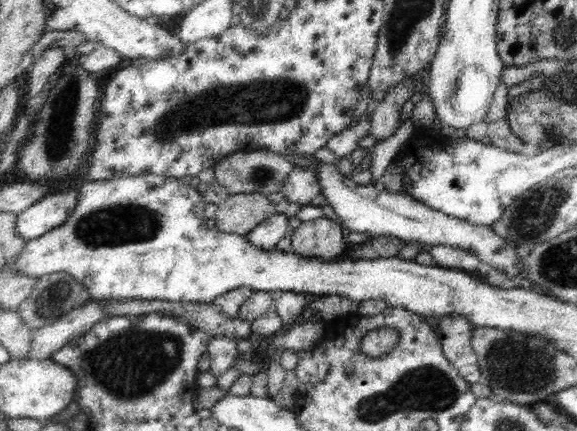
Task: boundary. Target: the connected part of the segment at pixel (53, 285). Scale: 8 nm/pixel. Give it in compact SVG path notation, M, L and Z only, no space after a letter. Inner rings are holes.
M51 273L37 279L28 298L20 305L18 311L31 330L35 330L51 324L56 318L62 317L73 309L83 307L91 300L89 291L81 281L75 280L69 273Z

